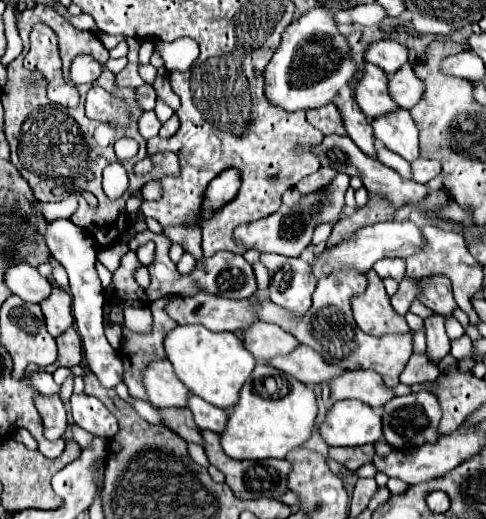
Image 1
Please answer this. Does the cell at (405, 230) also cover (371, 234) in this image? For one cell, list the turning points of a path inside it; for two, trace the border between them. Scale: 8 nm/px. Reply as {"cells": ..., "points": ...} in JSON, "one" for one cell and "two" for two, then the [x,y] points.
{"cells":"one","points":[[388,231]]}

